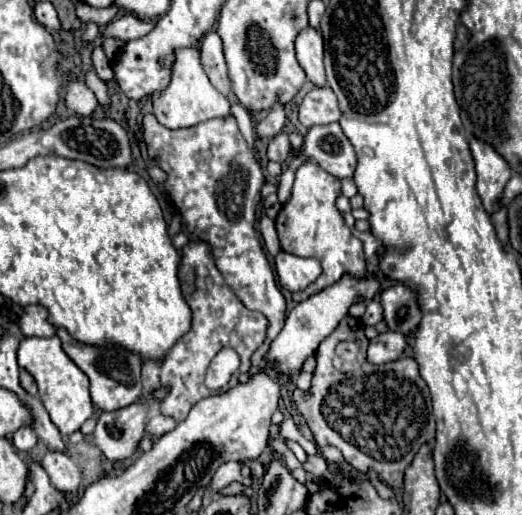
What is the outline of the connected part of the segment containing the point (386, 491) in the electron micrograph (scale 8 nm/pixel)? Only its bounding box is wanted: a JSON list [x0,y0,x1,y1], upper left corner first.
[367,469,394,499]

